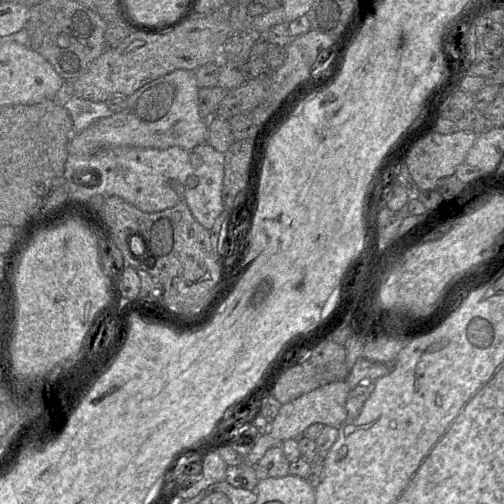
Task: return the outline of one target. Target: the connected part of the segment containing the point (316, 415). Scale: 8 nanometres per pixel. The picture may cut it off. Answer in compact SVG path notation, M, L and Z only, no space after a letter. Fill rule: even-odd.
M345 380L334 381L281 404L277 415L269 425L269 435L276 442L283 442L286 439L298 439L312 424L339 427L347 419L346 401L350 390Z

